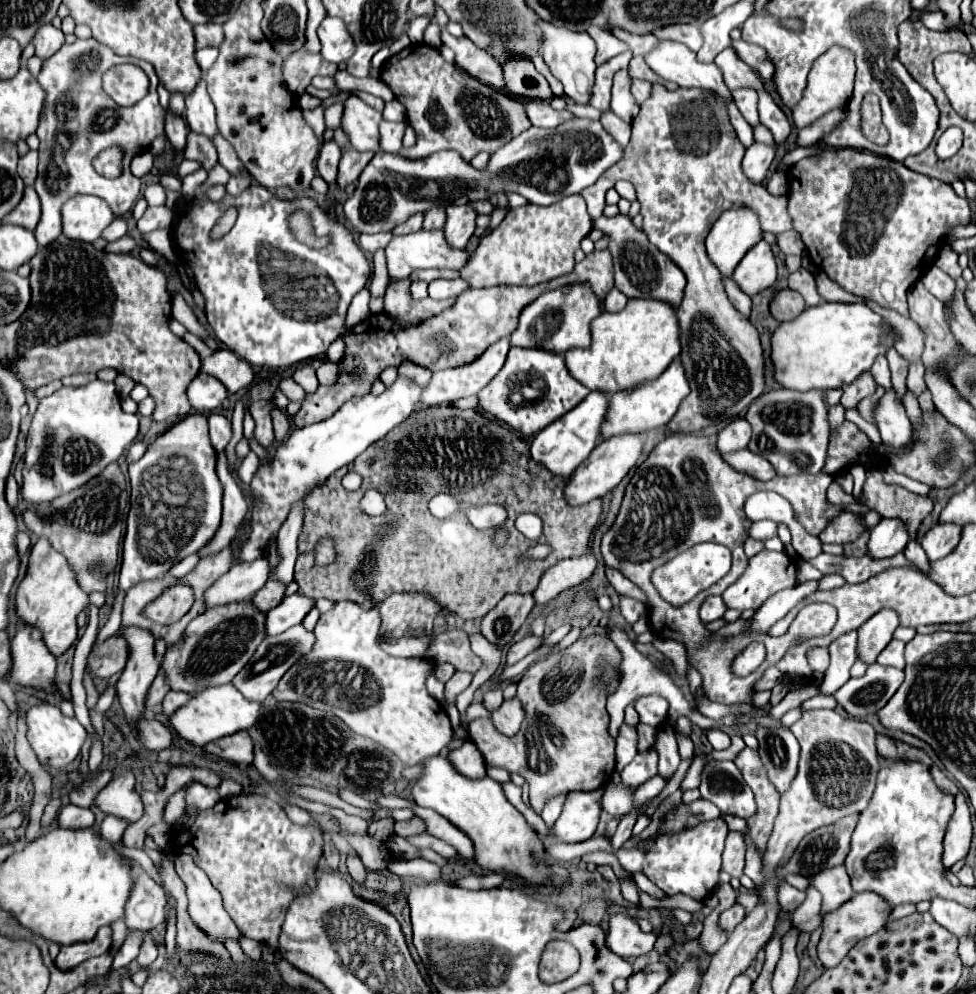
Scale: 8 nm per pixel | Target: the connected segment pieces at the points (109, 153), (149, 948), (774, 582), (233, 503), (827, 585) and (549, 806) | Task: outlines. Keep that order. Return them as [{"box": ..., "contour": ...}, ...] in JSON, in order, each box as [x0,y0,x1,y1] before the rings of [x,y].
[{"box":[94,147,122,177],"contour":[[[112,147],[112,149],[102,151],[94,159],[94,167],[104,177],[118,177],[120,175],[120,159],[122,159],[122,151],[116,149],[116,147]]]},{"box":[138,931,158,967],"contour":[[[146,931],[142,933],[142,945],[140,945],[140,955],[138,955],[138,963],[142,967],[148,967],[154,959],[158,957],[158,945],[152,939],[152,935]]]},{"box":[722,551,796,611],"contour":[[[760,551],[758,555],[754,555],[748,563],[748,569],[744,571],[742,579],[738,579],[734,585],[730,585],[722,599],[726,603],[728,609],[738,609],[738,611],[746,611],[746,609],[758,609],[770,595],[774,595],[776,591],[782,591],[786,587],[796,585],[796,565],[794,561],[790,561],[790,557],[782,551],[782,553],[774,553],[774,551]]]},{"box":[198,453,248,557],"contour":[[[224,453],[218,455],[216,473],[218,473],[218,479],[220,479],[220,483],[224,487],[224,499],[222,499],[224,515],[222,515],[222,525],[220,525],[218,533],[214,535],[214,539],[202,551],[198,551],[200,557],[224,549],[232,541],[232,537],[236,535],[238,525],[246,519],[246,513],[248,513],[246,497],[242,495],[242,491],[238,489],[238,485],[234,483],[234,479],[226,471],[226,457],[224,457]]]},{"box":[819,574,846,590],"contour":[[[827,574],[819,581],[819,590],[829,590],[846,583],[845,579],[837,574]]]},{"box":[540,795,566,825],"contour":[[[554,795],[554,797],[550,797],[546,801],[546,805],[544,805],[542,813],[540,813],[542,819],[546,821],[546,825],[552,825],[560,817],[562,807],[564,807],[564,801],[566,801],[566,795]]]}]

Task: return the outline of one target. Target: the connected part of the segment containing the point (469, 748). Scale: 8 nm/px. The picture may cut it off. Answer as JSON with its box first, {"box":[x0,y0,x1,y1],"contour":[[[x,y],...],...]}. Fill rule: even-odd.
{"box":[448,741,486,779],"contour":[[[466,741],[460,749],[452,751],[448,755],[448,759],[452,761],[452,765],[466,777],[472,777],[472,779],[480,779],[486,775],[486,767],[484,767],[484,757],[482,753],[476,749],[474,743]]]}

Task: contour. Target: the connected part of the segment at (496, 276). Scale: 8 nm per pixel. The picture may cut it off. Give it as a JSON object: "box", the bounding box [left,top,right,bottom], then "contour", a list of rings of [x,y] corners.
{"box":[460,193,592,289],"contour":[[[580,193],[550,205],[522,205],[510,209],[504,221],[488,235],[480,237],[478,247],[472,251],[460,277],[468,281],[470,289],[494,285],[538,285],[554,277],[566,275],[574,267],[574,251],[580,241],[592,231],[592,217],[586,211],[586,201]]]}

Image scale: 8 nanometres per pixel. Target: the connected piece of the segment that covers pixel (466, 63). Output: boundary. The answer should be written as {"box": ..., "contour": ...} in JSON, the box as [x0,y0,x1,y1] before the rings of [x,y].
{"box":[442,31,504,89],"contour":[[[442,31],[442,43],[456,53],[456,65],[462,67],[466,73],[470,73],[486,85],[492,85],[494,89],[504,89],[500,65],[494,63],[494,59],[488,57],[474,43],[470,43],[470,39],[452,37],[450,33]]]}

